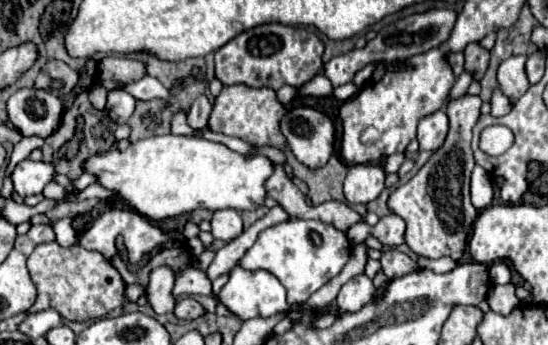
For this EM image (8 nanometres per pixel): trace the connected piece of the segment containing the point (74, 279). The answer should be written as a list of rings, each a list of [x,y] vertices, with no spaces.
[[[59,243],[37,245],[27,261],[31,279],[37,287],[37,301],[29,309],[31,313],[43,309],[55,309],[69,321],[89,321],[105,317],[125,301],[125,281],[119,271],[97,251],[87,251],[81,245],[61,247]]]

